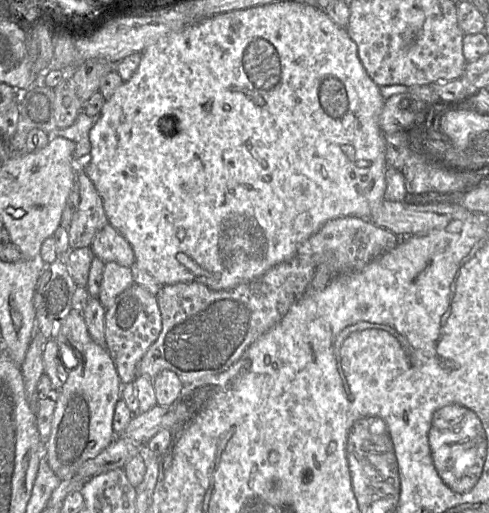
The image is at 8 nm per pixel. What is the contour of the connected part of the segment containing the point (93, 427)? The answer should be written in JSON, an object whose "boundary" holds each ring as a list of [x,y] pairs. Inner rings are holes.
{"boundary":[[[71,310],[55,338],[45,340],[43,348],[43,370],[58,393],[52,418],[50,436],[44,451],[50,468],[61,479],[72,478],[83,463],[97,457],[116,436],[113,431],[113,417],[116,403],[121,398],[122,383],[108,350],[95,343],[88,333],[82,312]],[[60,343],[69,345],[76,355],[78,364],[67,368],[61,358]]]}

